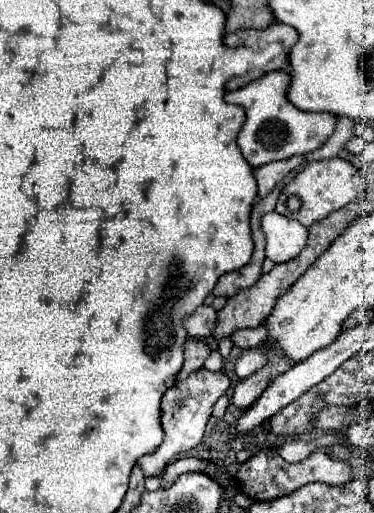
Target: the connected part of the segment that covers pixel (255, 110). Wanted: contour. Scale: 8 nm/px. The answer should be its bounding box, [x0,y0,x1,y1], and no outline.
[224,70,336,168]

